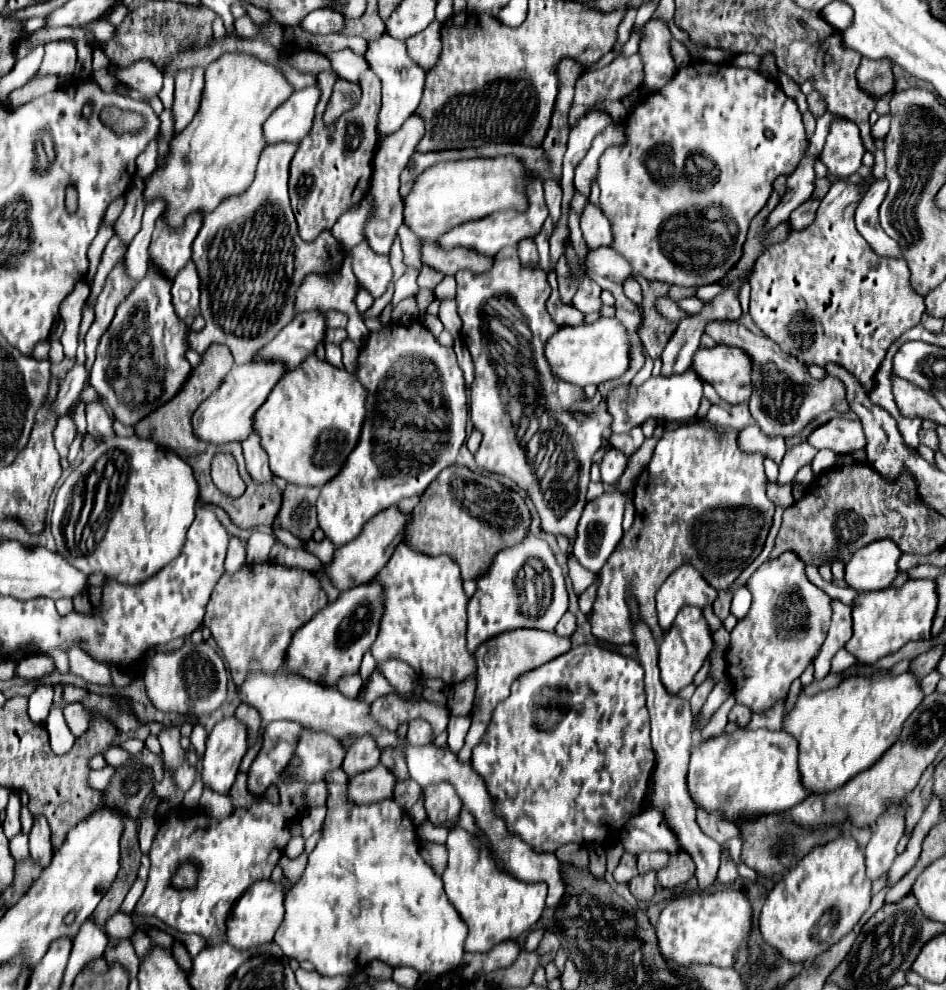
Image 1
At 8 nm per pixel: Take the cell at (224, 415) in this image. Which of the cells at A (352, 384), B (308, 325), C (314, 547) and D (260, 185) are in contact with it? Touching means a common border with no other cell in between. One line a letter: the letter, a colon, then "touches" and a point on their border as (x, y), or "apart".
A: touches (266, 400)
B: touches (273, 359)
C: apart
D: touches (244, 363)

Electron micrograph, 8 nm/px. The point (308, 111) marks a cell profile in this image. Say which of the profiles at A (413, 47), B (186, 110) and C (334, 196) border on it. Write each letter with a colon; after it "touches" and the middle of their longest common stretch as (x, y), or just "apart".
A: apart
B: apart
C: touches (315, 111)

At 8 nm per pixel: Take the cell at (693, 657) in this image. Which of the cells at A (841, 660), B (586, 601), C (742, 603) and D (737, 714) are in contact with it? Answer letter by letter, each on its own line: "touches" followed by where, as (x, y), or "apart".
A: apart
B: apart
C: apart
D: apart

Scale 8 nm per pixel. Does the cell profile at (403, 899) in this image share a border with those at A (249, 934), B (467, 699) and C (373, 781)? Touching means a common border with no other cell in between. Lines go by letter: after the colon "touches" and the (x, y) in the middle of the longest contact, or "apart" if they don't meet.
A: touches (283, 913)
B: apart
C: touches (361, 803)

